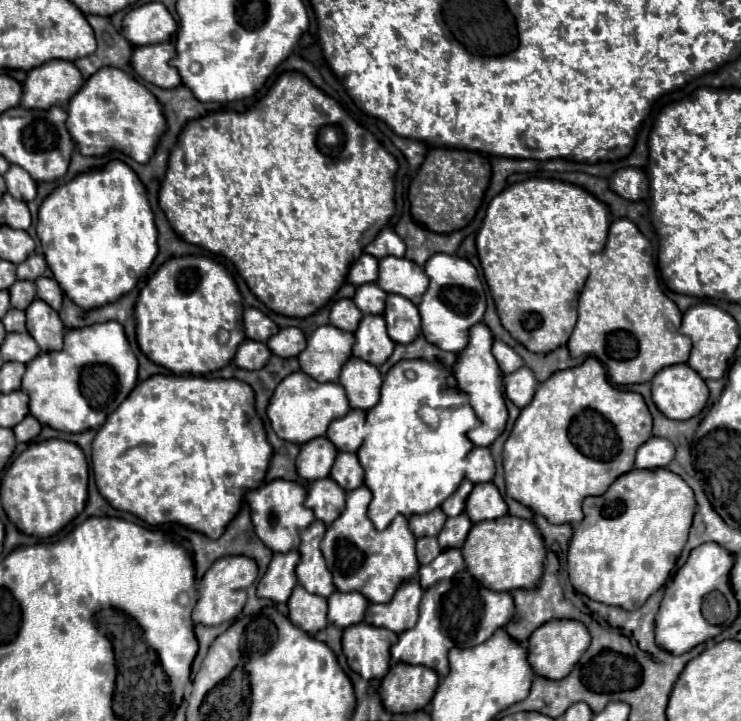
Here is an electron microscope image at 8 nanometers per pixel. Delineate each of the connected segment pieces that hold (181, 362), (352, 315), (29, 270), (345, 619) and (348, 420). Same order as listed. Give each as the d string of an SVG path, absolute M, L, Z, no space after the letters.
M180 256L180 258L170 258L168 262L164 262L156 274L152 274L146 282L146 286L142 288L140 296L138 296L134 315L136 321L136 334L138 334L138 344L140 344L140 350L156 364L168 368L170 372L174 374L198 374L198 376L204 376L204 374L210 374L214 370L220 370L224 368L226 364L230 364L230 360L234 358L234 350L238 348L238 344L244 340L244 332L242 332L242 296L236 288L236 282L234 278L230 276L230 272L216 260L208 258L208 256Z
M350 298L336 300L330 310L330 324L338 326L340 330L346 330L346 332L356 332L360 318L362 318L362 312L354 306L354 302Z
M30 254L22 264L18 264L18 280L36 280L46 270L46 260L40 254Z
M334 592L328 596L328 622L340 628L362 622L368 600L360 592Z
M350 410L346 416L336 418L328 426L328 438L338 446L338 450L346 452L356 452L362 444L364 438L364 422L366 422L366 412L364 410Z

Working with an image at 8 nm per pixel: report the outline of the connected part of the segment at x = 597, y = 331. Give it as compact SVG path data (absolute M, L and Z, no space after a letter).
M614 220L604 250L592 254L588 262L578 322L568 340L570 354L598 358L616 384L650 382L660 368L688 360L692 342L680 334L680 320L682 312L658 284L650 242L630 220Z

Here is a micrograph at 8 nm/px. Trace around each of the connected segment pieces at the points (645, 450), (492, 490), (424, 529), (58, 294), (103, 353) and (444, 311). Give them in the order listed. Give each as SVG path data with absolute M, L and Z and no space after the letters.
M650 438L636 452L636 468L666 468L674 458L674 444L666 438Z
M482 482L476 484L474 490L470 492L464 512L472 522L482 522L482 520L500 518L502 514L508 512L508 506L500 490L494 486L494 482Z
M434 508L426 514L414 514L410 516L410 530L416 538L422 536L438 536L438 530L442 530L442 522L446 522L446 514L442 514L440 508Z
M44 276L38 278L36 290L38 290L38 298L42 298L48 306L54 306L54 310L60 310L64 294L62 294L62 290L54 278L44 278Z
M100 322L84 328L70 328L64 334L64 348L40 352L26 364L22 392L30 398L30 414L42 424L60 432L98 430L132 392L138 382L138 360L126 340L120 322Z
M434 254L426 266L424 266L430 286L422 296L422 302L418 306L422 316L422 334L428 342L436 344L442 350L448 352L460 352L468 344L468 328L482 320L482 314L486 310L486 296L484 286L478 278L476 268L458 256L450 254Z

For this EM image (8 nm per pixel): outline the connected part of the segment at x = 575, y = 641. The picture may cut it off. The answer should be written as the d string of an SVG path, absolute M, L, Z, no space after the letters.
M548 620L540 628L534 630L534 634L528 640L528 660L534 666L534 672L544 678L560 680L570 674L574 664L580 660L584 650L590 644L590 632L580 620Z

